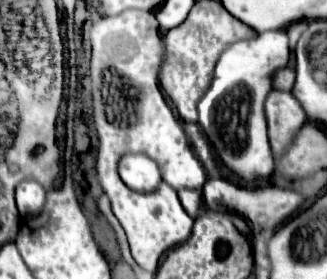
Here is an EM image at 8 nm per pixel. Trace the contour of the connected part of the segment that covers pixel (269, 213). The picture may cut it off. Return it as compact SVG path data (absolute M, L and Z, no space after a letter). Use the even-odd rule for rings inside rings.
M210 178L204 184L204 200L210 208L220 210L220 208L228 208L232 212L238 212L240 216L244 216L246 220L250 220L252 224L258 224L264 230L276 230L286 218L290 218L294 212L298 212L306 198L290 188L278 188L278 186L270 186L270 188L258 188L258 190L248 190L248 188L240 188L228 180L222 178Z

